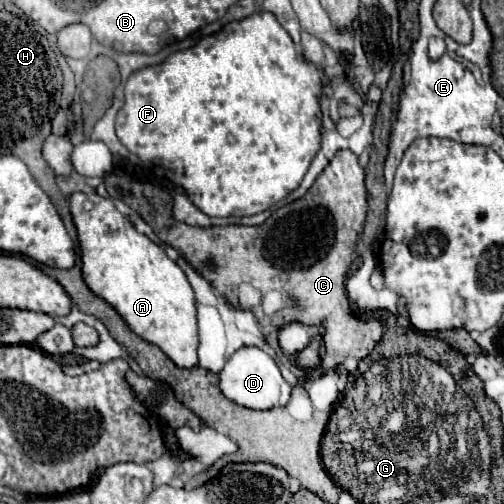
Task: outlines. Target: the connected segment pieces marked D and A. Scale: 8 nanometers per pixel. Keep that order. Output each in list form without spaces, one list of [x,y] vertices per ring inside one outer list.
[[[240,347],[238,351],[234,351],[224,369],[220,371],[220,391],[234,403],[242,405],[242,407],[248,407],[248,409],[272,409],[276,407],[278,403],[280,405],[286,405],[288,401],[288,395],[290,395],[290,383],[286,381],[286,387],[282,385],[282,375],[280,375],[280,369],[276,365],[276,361],[264,353],[260,347]]]
[[[74,193],[70,197],[70,213],[78,229],[78,241],[82,249],[82,275],[94,295],[108,301],[148,343],[158,345],[178,367],[198,365],[198,327],[196,327],[196,301],[194,291],[184,275],[184,271],[158,247],[150,237],[138,233],[134,225],[114,207],[112,199],[100,197],[98,193]]]

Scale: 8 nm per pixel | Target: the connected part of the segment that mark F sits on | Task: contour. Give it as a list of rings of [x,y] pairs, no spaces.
[[[260,11],[260,13],[248,15],[240,21],[228,23],[222,31],[204,37],[202,43],[198,43],[192,49],[172,53],[160,65],[150,65],[150,67],[134,71],[128,77],[126,87],[124,87],[126,103],[118,111],[118,117],[116,117],[116,135],[122,141],[122,145],[126,145],[130,153],[138,155],[142,159],[142,163],[156,177],[164,175],[174,185],[184,187],[190,195],[190,201],[198,209],[202,209],[206,215],[212,215],[212,217],[250,217],[250,215],[256,215],[256,213],[270,209],[274,203],[288,197],[300,185],[312,159],[320,151],[320,143],[322,143],[322,113],[320,113],[322,87],[324,87],[324,71],[296,51],[292,37],[276,21],[274,13]]]

